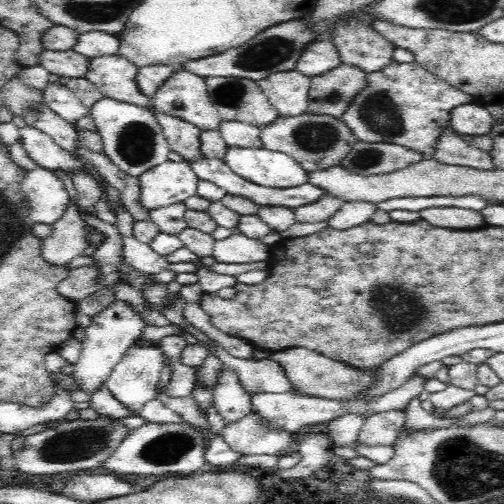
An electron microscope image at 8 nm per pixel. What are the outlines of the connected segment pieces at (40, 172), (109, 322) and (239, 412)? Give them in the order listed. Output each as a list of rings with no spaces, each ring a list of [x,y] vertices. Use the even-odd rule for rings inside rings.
[[[37,167],[21,180],[25,209],[31,224],[54,224],[71,207],[71,197],[64,182],[52,169]]]
[[[116,300],[92,319],[91,326],[86,327],[86,340],[82,343],[80,356],[74,364],[71,364],[73,368],[71,376],[77,384],[77,388],[84,390],[89,395],[94,394],[102,384],[107,382],[114,366],[139,340],[142,330],[146,326],[144,318],[138,311],[134,311],[132,305]]]
[[[225,367],[222,370],[212,393],[212,404],[226,424],[238,422],[240,418],[253,412],[251,396],[242,388],[237,374],[231,368]]]

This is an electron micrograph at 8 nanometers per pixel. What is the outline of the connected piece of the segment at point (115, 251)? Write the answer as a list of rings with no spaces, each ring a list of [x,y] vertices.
[[[110,225],[110,230],[105,236],[103,244],[97,248],[93,255],[94,259],[97,260],[95,267],[98,267],[98,271],[101,273],[102,285],[114,285],[116,280],[120,281],[124,278],[130,285],[134,285],[144,294],[144,288],[148,284],[167,284],[168,286],[168,283],[176,280],[177,273],[170,270],[164,270],[158,275],[134,271],[134,268],[125,262],[123,240],[116,225]]]

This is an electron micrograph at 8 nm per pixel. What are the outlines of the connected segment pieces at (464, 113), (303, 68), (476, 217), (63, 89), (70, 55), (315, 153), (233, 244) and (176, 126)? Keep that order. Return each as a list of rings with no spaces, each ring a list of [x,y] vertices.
[[[468,103],[451,110],[451,126],[459,135],[483,135],[493,126],[487,107]]]
[[[331,40],[309,42],[302,51],[296,70],[306,76],[316,76],[341,66],[339,52]]]
[[[458,207],[427,208],[420,212],[420,218],[434,226],[453,229],[477,229],[484,224],[480,211]]]
[[[59,82],[48,83],[43,90],[43,101],[58,116],[72,124],[89,113],[89,108],[82,104],[72,87]]]
[[[73,48],[70,50],[44,49],[39,54],[38,65],[48,73],[58,76],[68,76],[72,81],[85,76],[90,59]]]
[[[306,112],[298,116],[279,114],[274,122],[261,127],[261,141],[264,148],[289,154],[304,170],[312,172],[340,165],[359,140],[341,118]]]
[[[234,230],[224,240],[215,240],[213,256],[216,261],[225,264],[246,264],[250,262],[269,261],[271,247],[261,239],[249,237],[242,231]]]
[[[158,107],[153,108],[153,113],[163,128],[171,151],[178,152],[186,161],[195,161],[204,155],[201,151],[201,129],[174,115],[164,113]]]

